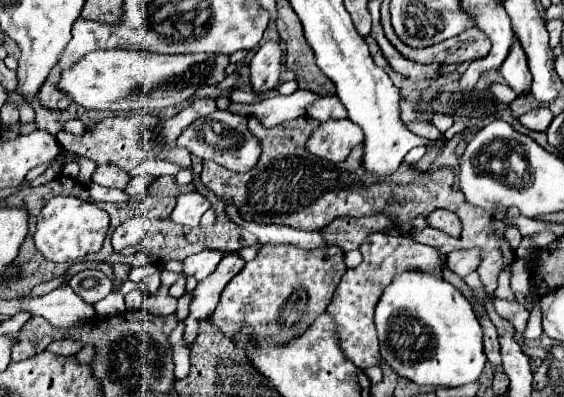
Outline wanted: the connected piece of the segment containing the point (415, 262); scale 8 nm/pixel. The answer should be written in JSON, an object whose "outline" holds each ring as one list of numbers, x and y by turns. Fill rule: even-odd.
{"outline":[[382,232,370,234,360,244,360,252,362,252,362,264,354,270,348,270,342,276,326,312,332,316,336,324,336,334,342,352,348,356,348,360,352,360,358,368,364,370,368,366,378,366,382,360,378,350,376,328,374,328,374,308,378,304,382,290,390,284,390,280,396,274,404,270,424,270,432,274,442,274,442,272,440,272,440,258,436,248,418,244,412,238,400,234,396,236,388,236]]}

